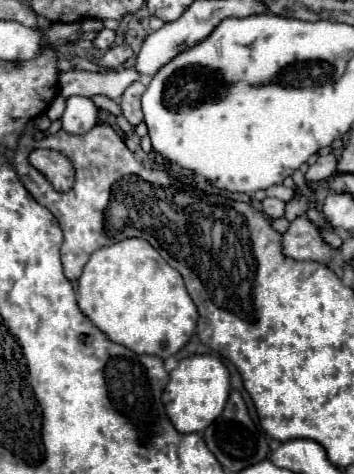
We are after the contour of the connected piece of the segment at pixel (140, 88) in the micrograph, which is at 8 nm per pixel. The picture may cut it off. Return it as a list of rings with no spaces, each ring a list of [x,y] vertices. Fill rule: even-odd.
[[[134,81],[120,97],[120,109],[122,115],[128,119],[130,125],[138,125],[142,121],[142,109],[140,109],[140,97],[146,91],[146,87],[140,81]]]

